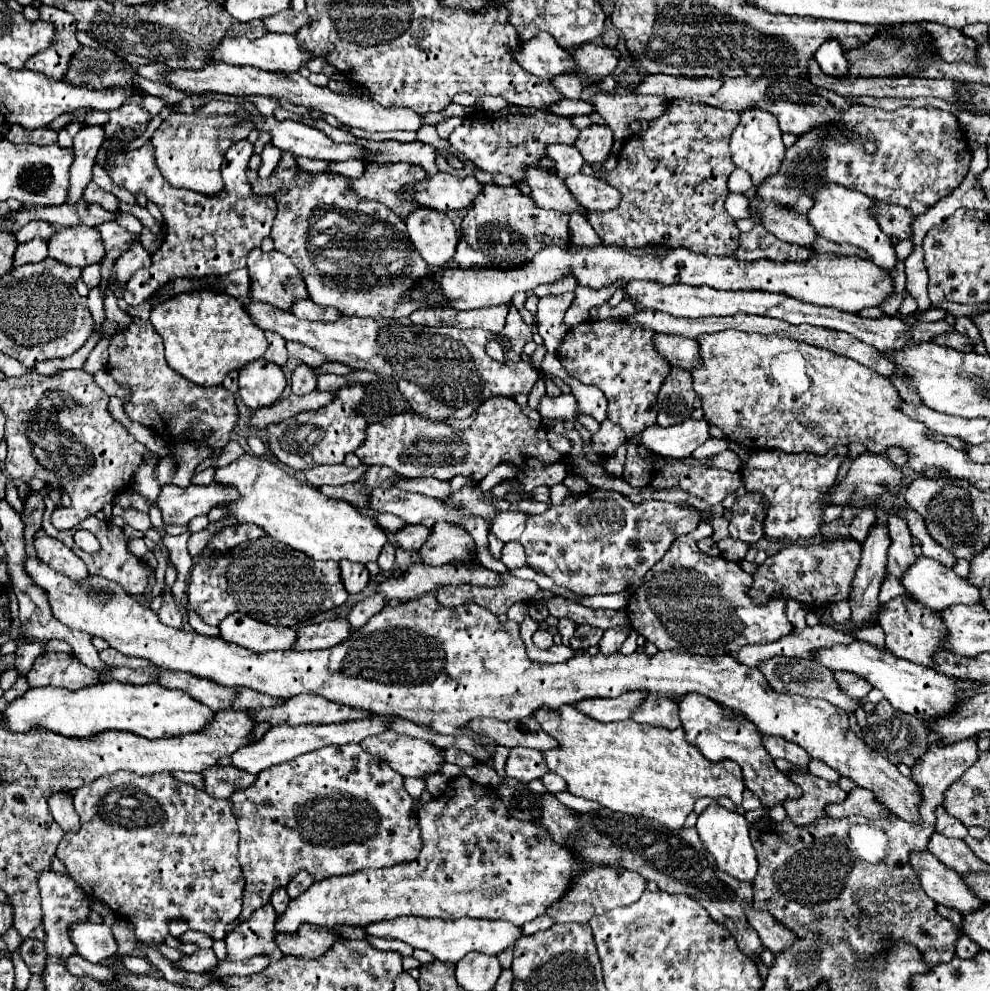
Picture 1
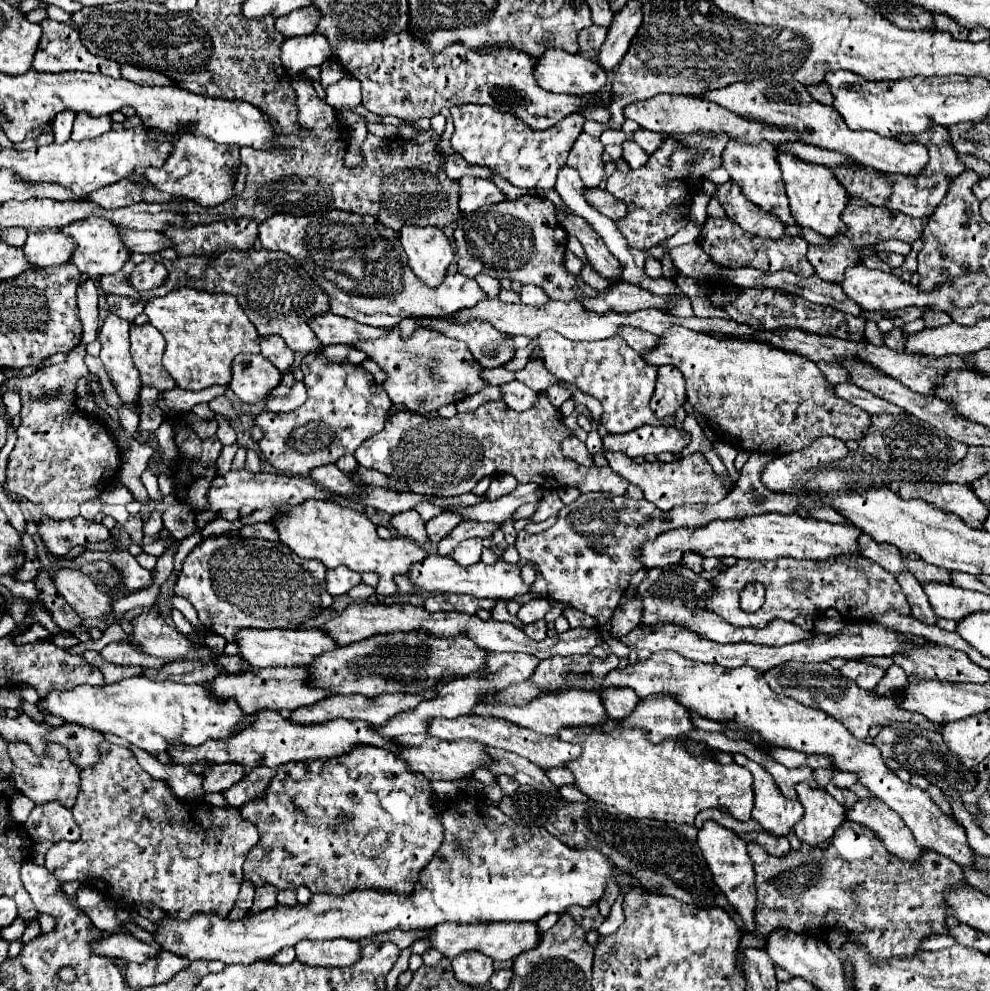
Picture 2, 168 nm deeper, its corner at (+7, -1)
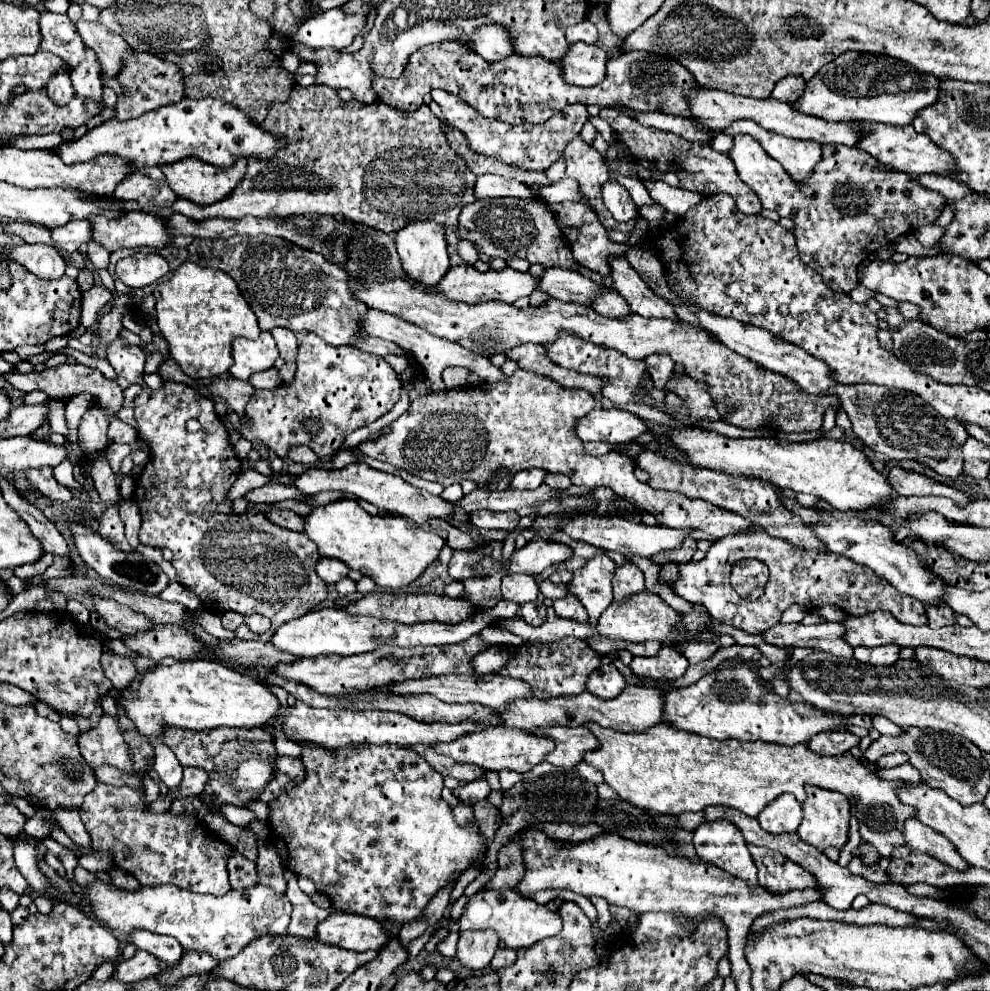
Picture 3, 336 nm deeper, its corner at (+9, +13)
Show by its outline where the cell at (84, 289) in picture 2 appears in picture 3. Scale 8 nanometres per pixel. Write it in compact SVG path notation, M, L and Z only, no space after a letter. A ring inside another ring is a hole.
M90 286L82 294L82 326L84 328L94 328L100 318L100 310L110 302L112 292L104 286Z

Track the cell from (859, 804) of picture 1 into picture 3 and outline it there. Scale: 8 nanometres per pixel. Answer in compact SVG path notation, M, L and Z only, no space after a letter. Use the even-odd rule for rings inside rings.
M908 818L904 822L904 840L910 850L924 852L928 856L934 856L942 860L944 864L950 864L952 868L968 868L968 864L962 860L962 856L956 852L956 848L940 834L934 832L932 828L924 826L916 818Z

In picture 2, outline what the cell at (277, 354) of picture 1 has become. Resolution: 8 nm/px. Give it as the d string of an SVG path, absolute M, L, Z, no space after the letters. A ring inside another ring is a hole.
M270 336L270 338L262 338L260 340L260 348L262 354L278 366L280 372L288 372L294 364L294 352L286 346L286 342L280 336Z

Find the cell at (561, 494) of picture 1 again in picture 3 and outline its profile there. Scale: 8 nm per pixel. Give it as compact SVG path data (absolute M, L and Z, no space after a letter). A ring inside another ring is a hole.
M478 510L468 514L470 524L478 528L488 530L514 530L518 526L518 514L516 512L490 512L490 510Z

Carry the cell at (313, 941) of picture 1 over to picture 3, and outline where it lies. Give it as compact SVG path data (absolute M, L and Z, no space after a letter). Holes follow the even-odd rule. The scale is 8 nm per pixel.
M336 912L318 922L314 938L322 944L364 952L382 948L382 944L386 944L386 930L374 918Z

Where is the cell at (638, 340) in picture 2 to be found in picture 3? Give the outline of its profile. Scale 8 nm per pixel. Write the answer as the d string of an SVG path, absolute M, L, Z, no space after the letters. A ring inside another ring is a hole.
M606 292L600 296L600 300L594 302L592 306L594 310L598 310L598 314L606 316L606 318L616 318L616 320L626 320L632 316L630 306L626 304L626 300L622 300L622 296L618 296L618 292Z

